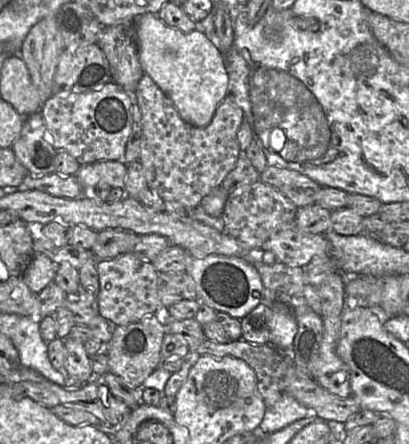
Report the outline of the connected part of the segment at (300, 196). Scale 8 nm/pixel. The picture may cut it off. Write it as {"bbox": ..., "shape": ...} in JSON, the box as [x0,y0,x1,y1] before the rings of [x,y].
{"bbox":[260,166,322,207],"shape":[[[267,166],[260,173],[260,180],[282,193],[296,207],[316,204],[322,186],[298,171]]]}

